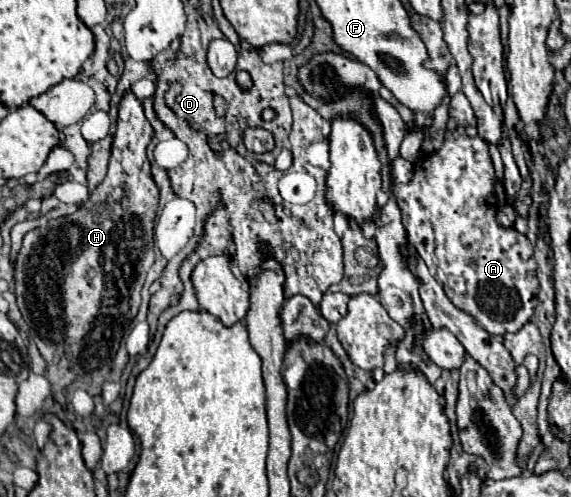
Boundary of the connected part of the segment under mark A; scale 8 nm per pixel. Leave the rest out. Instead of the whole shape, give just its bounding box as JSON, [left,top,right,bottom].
[393,129,539,335]

